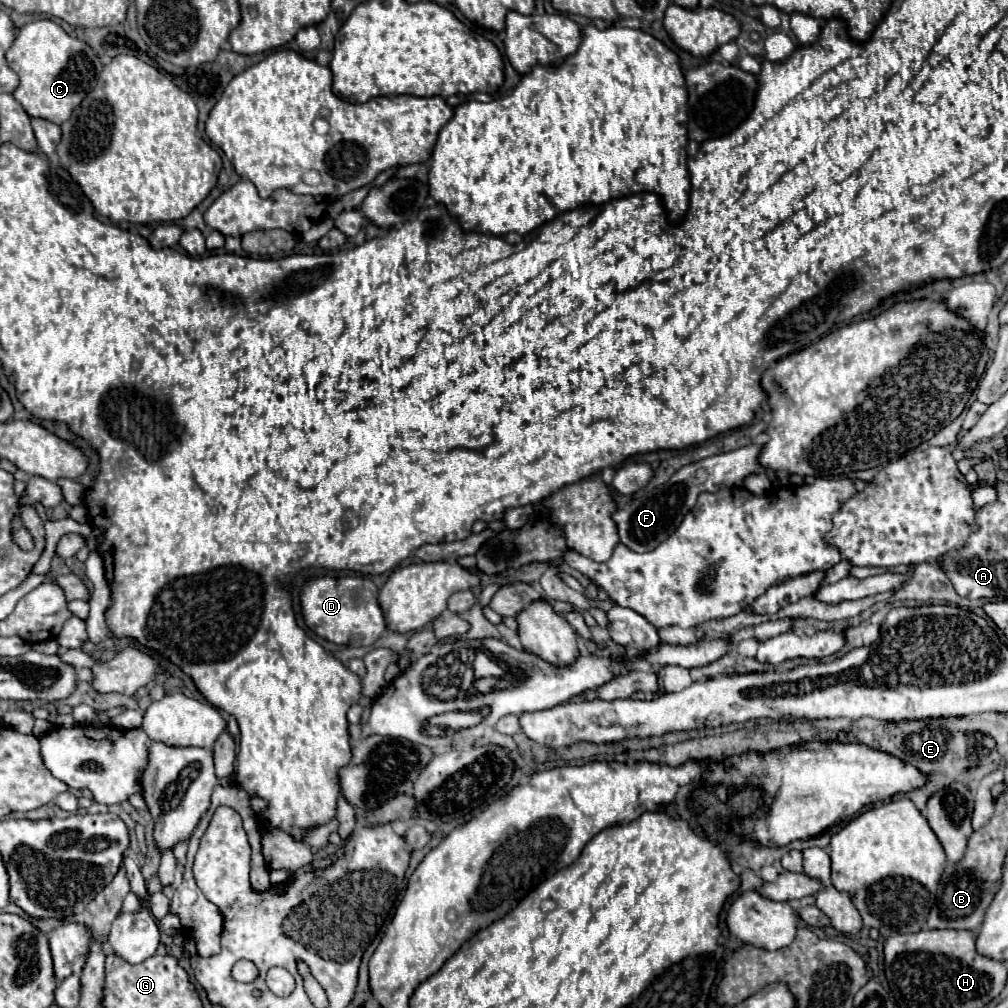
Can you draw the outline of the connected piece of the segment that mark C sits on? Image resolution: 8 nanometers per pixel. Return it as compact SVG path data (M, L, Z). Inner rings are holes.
M36 19L24 25L8 49L6 61L8 67L20 77L14 99L30 117L40 117L56 125L70 119L72 111L96 87L102 73L98 55L94 55L94 51L90 51L90 47L86 47L82 41L66 35L64 29L50 19Z

